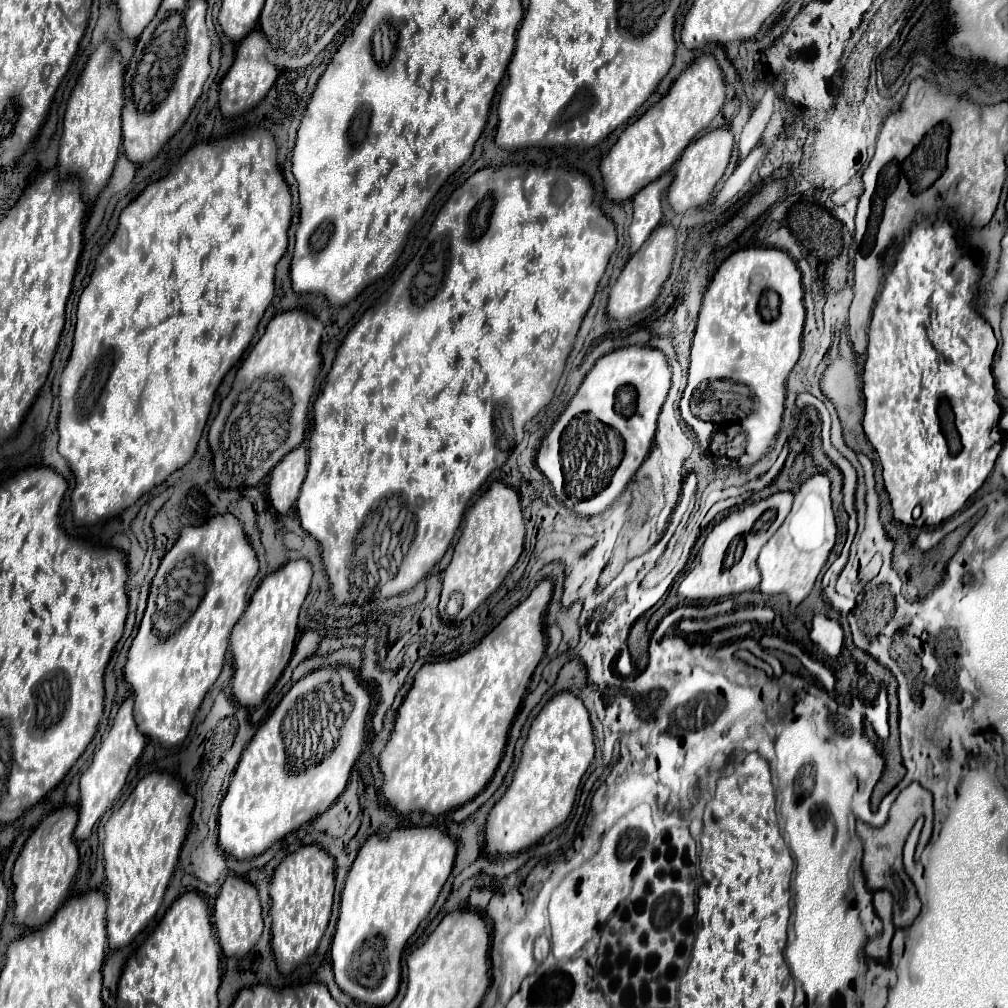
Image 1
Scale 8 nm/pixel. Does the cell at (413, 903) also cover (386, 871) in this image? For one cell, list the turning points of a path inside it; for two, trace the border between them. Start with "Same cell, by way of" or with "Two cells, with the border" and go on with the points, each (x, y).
Same cell, by way of (402, 906)

